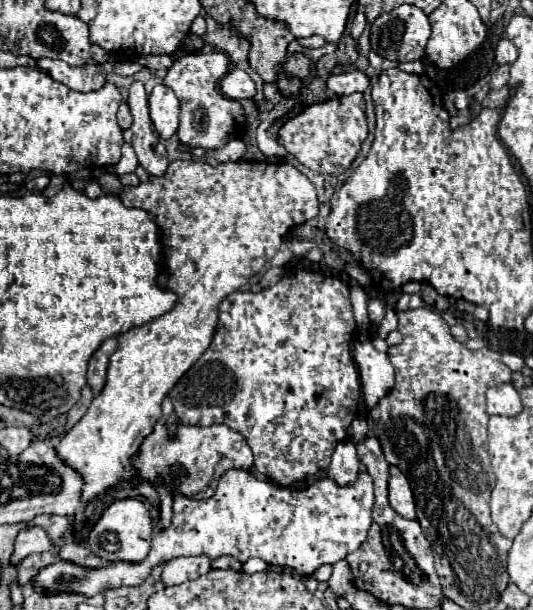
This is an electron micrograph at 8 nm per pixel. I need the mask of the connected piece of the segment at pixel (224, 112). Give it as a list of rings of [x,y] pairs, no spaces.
[[[220,52],[188,54],[170,66],[164,84],[170,86],[180,100],[180,126],[176,134],[182,144],[198,146],[204,150],[218,150],[232,136],[240,136],[240,133],[243,136],[245,116],[240,102],[226,98],[218,90],[218,82],[228,70],[230,70],[228,56]]]

